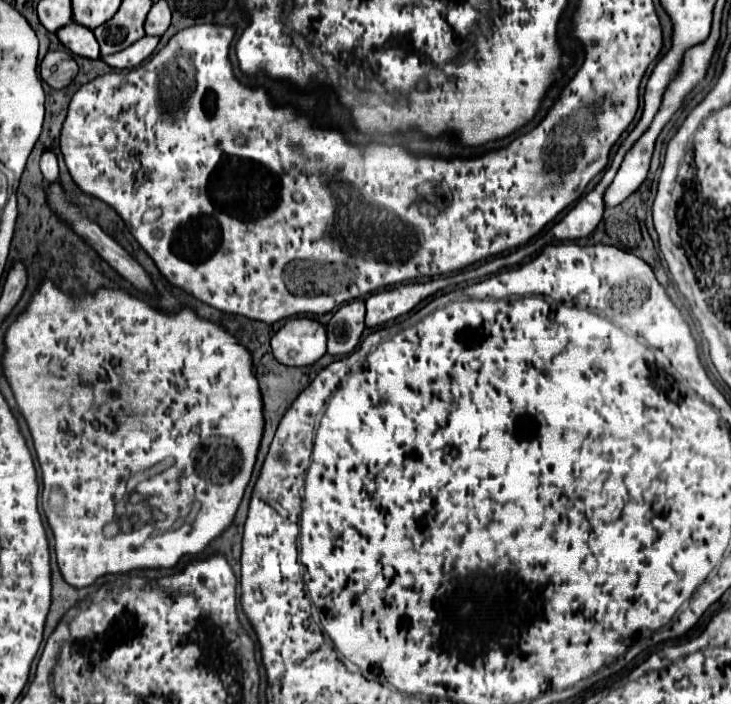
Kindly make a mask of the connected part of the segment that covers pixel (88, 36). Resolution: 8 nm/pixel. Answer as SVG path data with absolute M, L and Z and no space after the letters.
M71 22L71 24L57 30L57 38L61 40L61 44L65 48L69 48L77 56L99 58L99 44L97 44L93 32L85 26Z

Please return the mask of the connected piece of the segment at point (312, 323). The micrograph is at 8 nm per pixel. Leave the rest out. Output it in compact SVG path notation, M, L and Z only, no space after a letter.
M289 318L271 338L277 362L287 366L307 366L327 352L327 330L315 318Z

